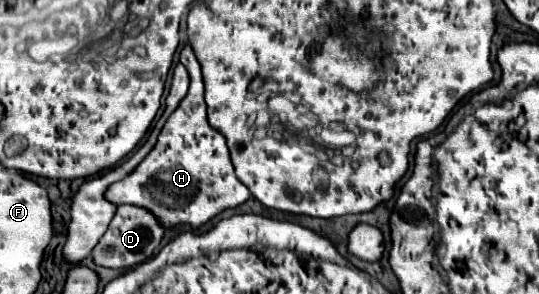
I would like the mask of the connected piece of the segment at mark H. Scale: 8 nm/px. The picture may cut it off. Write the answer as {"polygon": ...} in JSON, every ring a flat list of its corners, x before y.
{"polygon":[[190,45,182,49,180,63,190,75,188,95,168,117,152,153,148,153,148,157,144,157,144,161,128,173,128,177,124,177,124,181,110,185,104,197,108,197,112,205,140,205,142,209,148,209,164,227,190,225,192,229,198,229,224,209,242,205,250,197,250,191,234,175,224,135,212,129,206,121,202,71]]}

